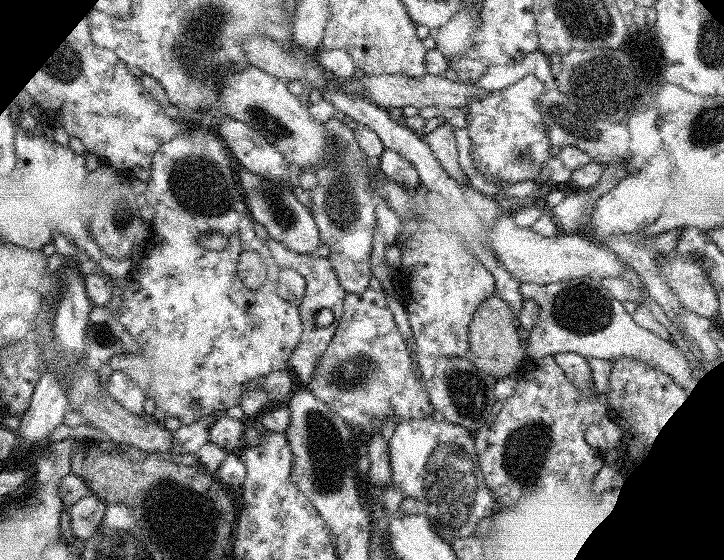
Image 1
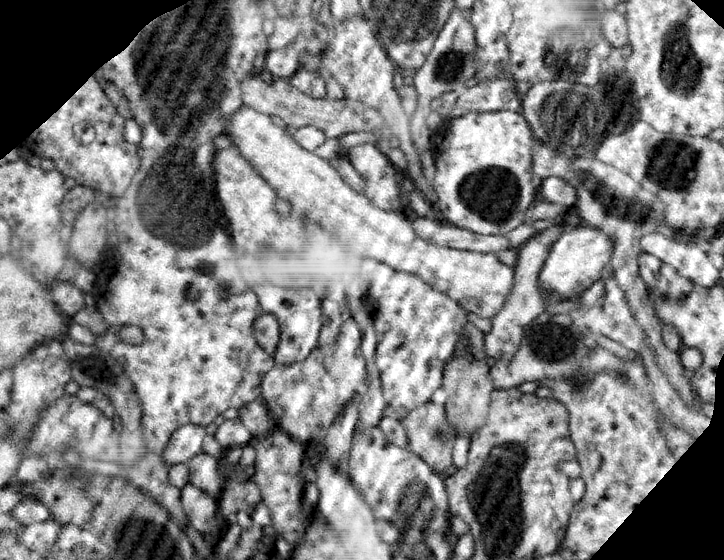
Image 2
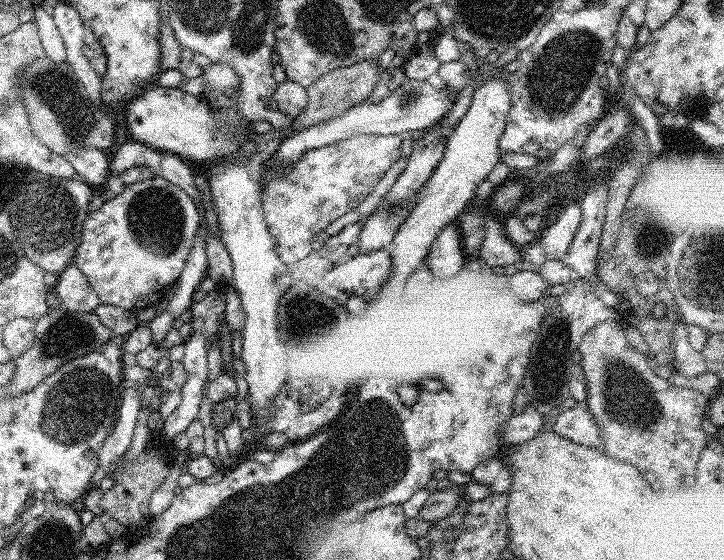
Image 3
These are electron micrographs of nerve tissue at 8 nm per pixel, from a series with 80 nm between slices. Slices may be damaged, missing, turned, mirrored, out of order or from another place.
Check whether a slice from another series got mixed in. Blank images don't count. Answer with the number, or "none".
none

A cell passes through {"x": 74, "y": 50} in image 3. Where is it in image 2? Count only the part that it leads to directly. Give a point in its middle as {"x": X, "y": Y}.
{"x": 691, "y": 261}

